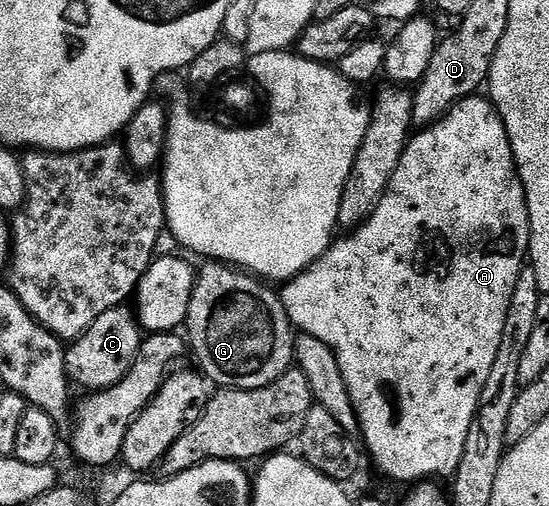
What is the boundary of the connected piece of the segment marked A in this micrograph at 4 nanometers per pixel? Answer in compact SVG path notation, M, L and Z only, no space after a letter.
M482 94L469 96L467 100L452 105L442 119L415 131L396 166L396 174L392 174L388 182L386 194L359 228L343 236L346 236L343 240L335 239L330 249L319 260L312 262L312 266L281 285L280 297L287 317L299 333L320 338L320 342L334 349L340 374L344 374L344 383L348 386L352 406L358 415L358 425L362 427L361 439L366 440L365 451L368 456L370 451L376 467L386 468L387 474L394 480L409 482L438 478L434 476L453 477L460 466L460 454L464 454L464 442L468 439L468 426L472 426L472 418L480 402L480 390L484 390L484 382L488 382L488 374L492 371L492 362L496 362L496 350L500 350L500 337L504 331L504 317L508 315L508 302L512 302L512 290L527 263L530 250L526 191L518 177L512 142L508 142L508 130L494 103Z

